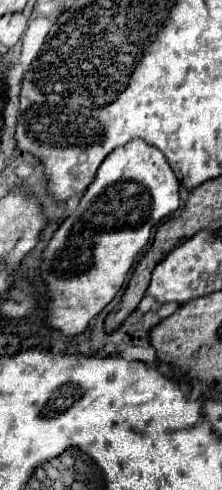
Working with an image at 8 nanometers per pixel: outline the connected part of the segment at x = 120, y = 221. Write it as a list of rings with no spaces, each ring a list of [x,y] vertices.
[[[140,139],[114,149],[104,159],[104,163],[96,173],[96,179],[80,199],[76,211],[58,227],[52,241],[42,253],[40,277],[48,289],[50,299],[44,317],[46,325],[62,331],[66,337],[74,337],[88,327],[88,323],[116,297],[116,293],[124,285],[136,255],[150,241],[152,229],[164,217],[168,217],[180,207],[178,187],[180,183],[172,173],[172,169],[168,167],[164,155],[156,147],[150,147]]]

